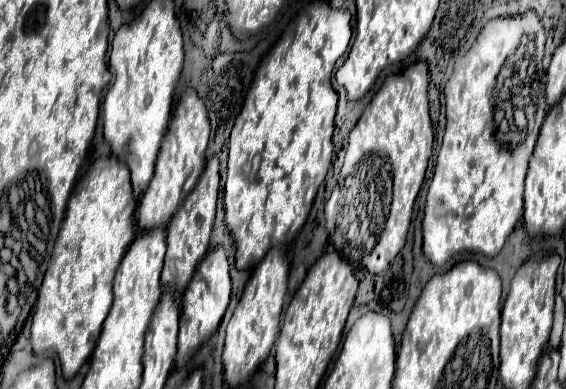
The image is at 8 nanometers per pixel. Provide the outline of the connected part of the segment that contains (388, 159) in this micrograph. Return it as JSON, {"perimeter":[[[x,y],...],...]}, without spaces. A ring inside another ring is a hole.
{"perimeter":[[[416,62],[382,84],[350,132],[338,186],[326,202],[324,212],[330,242],[344,260],[372,274],[388,270],[390,262],[406,244],[414,200],[422,188],[434,144],[434,126],[428,112],[428,82],[428,66]],[[346,216],[352,216],[352,236]],[[360,216],[364,216],[364,222],[370,220],[370,226],[356,226],[356,222],[360,224]]]}

